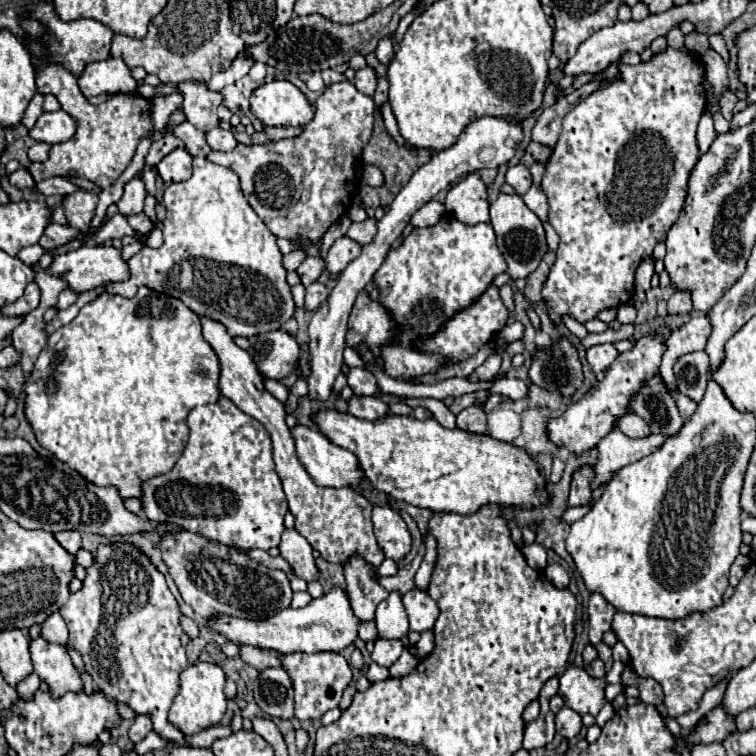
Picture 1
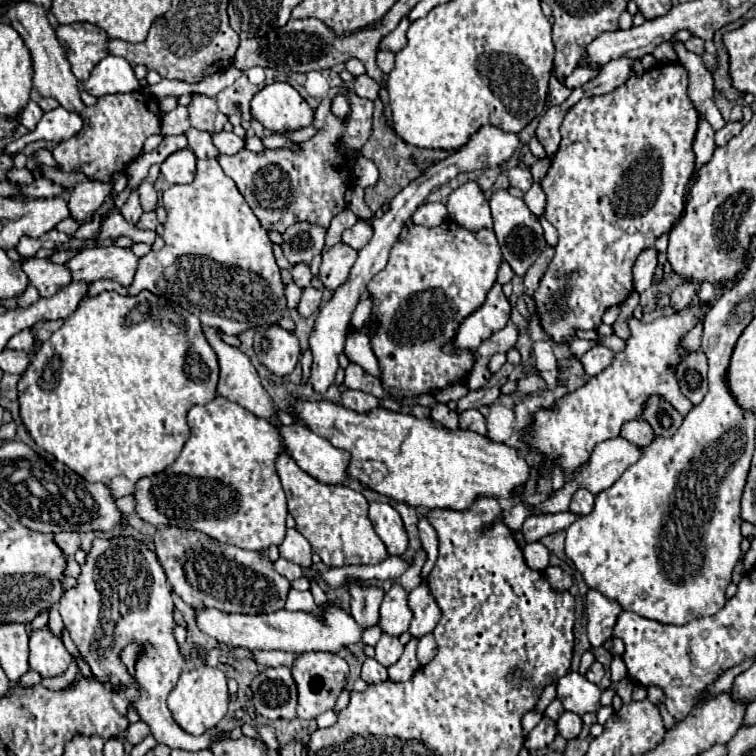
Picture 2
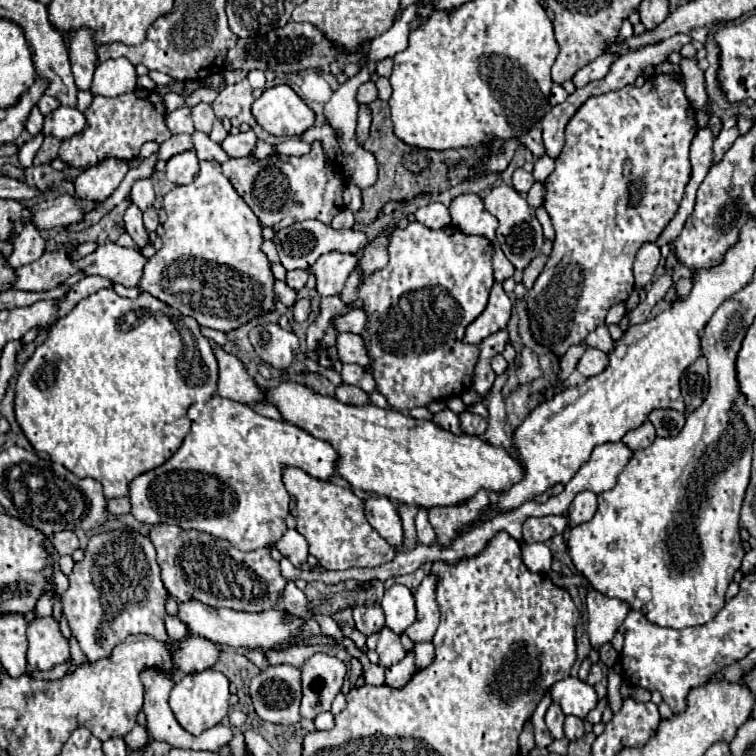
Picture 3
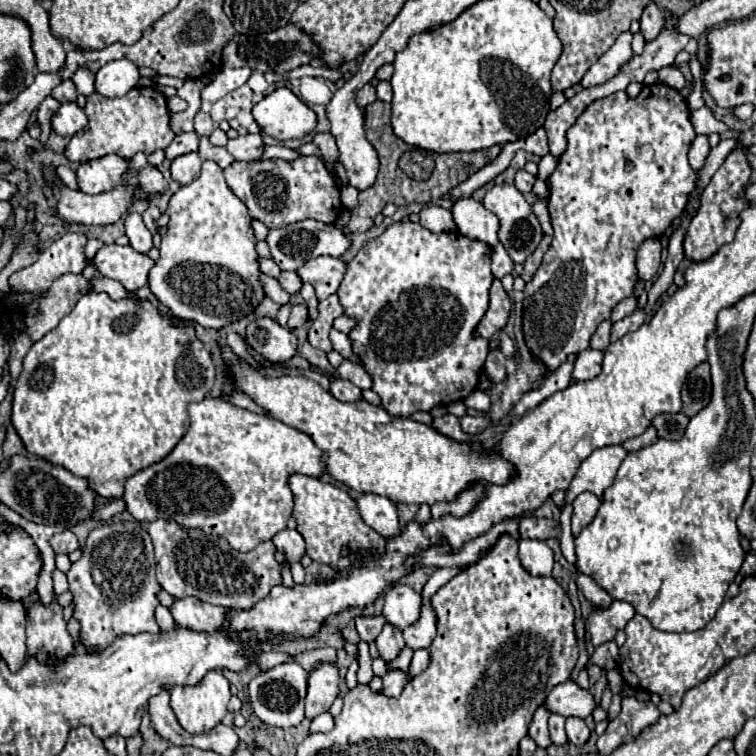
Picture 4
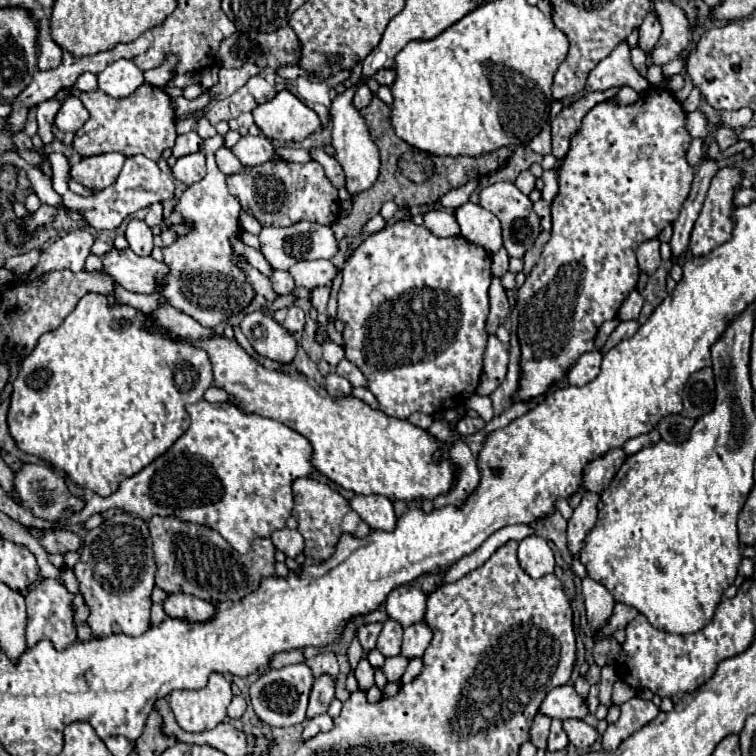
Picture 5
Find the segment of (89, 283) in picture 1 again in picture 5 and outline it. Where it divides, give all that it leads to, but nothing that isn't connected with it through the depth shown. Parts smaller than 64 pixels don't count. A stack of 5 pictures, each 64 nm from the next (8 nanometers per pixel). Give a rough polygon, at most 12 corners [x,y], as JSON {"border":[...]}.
{"border":[[112,248],[102,272],[130,292],[156,292],[164,264]]}

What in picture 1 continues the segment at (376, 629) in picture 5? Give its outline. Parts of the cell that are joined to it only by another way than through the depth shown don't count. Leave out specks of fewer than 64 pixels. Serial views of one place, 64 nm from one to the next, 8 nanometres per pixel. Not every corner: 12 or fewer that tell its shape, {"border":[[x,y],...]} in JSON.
{"border":[[360,554],[342,568],[354,614],[374,620],[388,592]]}

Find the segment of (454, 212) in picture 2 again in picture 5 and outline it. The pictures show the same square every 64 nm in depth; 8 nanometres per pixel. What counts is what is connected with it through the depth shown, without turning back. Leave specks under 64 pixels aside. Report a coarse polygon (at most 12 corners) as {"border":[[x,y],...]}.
{"border":[[480,204],[454,210],[460,234],[488,254],[502,248],[500,220]]}

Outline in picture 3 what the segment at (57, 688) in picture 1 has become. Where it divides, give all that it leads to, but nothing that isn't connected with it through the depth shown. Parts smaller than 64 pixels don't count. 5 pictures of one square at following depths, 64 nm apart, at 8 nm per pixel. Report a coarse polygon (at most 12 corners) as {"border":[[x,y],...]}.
{"border":[[52,616],[28,624],[30,670],[70,660]]}

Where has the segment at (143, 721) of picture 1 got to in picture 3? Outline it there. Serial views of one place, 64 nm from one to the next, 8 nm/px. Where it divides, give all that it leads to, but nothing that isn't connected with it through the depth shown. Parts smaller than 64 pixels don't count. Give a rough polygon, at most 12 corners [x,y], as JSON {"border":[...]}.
{"border":[[136,726],[124,736],[132,750],[148,742],[148,730]]}

